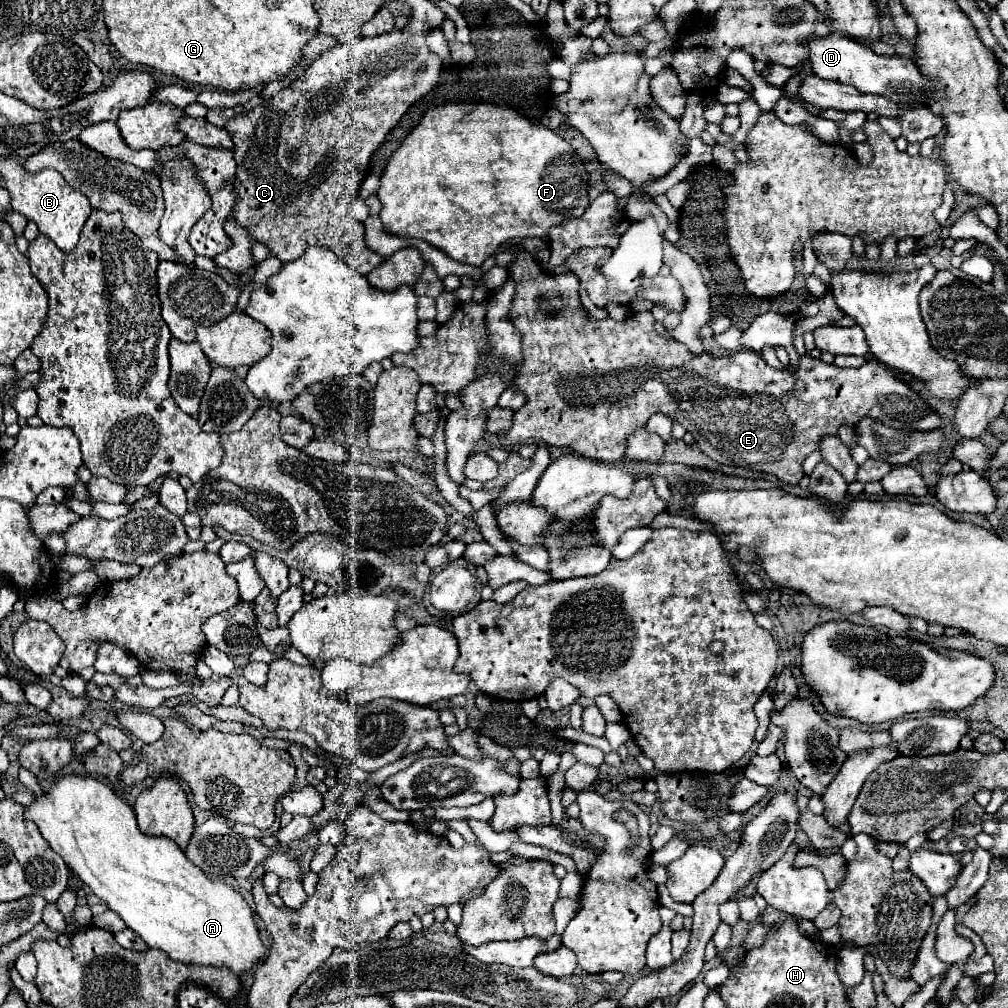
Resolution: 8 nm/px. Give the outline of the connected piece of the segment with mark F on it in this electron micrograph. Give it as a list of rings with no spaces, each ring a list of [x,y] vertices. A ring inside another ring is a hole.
[[[449,103],[449,105],[439,105],[431,111],[427,111],[419,125],[407,135],[407,139],[403,141],[403,145],[391,155],[387,169],[381,175],[381,185],[377,191],[379,201],[383,203],[383,209],[379,213],[385,231],[389,235],[397,235],[397,237],[409,237],[409,239],[423,239],[429,245],[437,247],[439,251],[443,251],[447,257],[459,261],[459,263],[467,263],[467,265],[475,265],[479,267],[489,255],[493,255],[497,251],[497,247],[505,241],[511,239],[523,239],[523,237],[547,237],[551,227],[557,227],[563,219],[569,217],[579,217],[587,205],[589,205],[589,197],[587,197],[587,173],[585,173],[585,165],[581,163],[581,159],[577,157],[577,153],[571,149],[571,145],[561,139],[559,135],[555,135],[551,129],[533,123],[531,119],[523,117],[517,109],[507,107],[507,105],[489,105],[489,103]]]

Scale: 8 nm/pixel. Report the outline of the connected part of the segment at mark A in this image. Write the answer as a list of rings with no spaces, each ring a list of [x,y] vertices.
[[[69,773],[57,779],[43,797],[33,797],[31,805],[25,805],[25,819],[39,827],[51,849],[59,853],[79,879],[89,885],[91,891],[103,899],[109,909],[115,911],[151,949],[161,949],[181,963],[227,967],[235,975],[243,975],[263,959],[265,945],[259,939],[253,911],[241,893],[225,883],[211,881],[199,867],[185,861],[185,853],[169,837],[141,833],[131,805],[123,797],[115,795],[103,781],[89,775]]]

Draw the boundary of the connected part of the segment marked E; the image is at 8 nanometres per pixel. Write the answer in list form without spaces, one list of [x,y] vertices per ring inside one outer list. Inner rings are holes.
[[[523,247],[507,271],[517,287],[511,319],[523,333],[525,355],[513,385],[525,389],[527,403],[513,413],[511,429],[499,435],[499,443],[505,447],[543,441],[545,445],[571,449],[581,457],[617,463],[623,459],[627,435],[645,427],[651,415],[663,413],[675,423],[681,423],[695,437],[697,447],[713,461],[767,471],[783,483],[797,485],[805,475],[801,467],[805,457],[819,447],[819,441],[825,435],[837,435],[841,425],[855,427],[863,417],[879,419],[893,429],[911,431],[933,431],[941,425],[941,417],[927,401],[913,393],[907,383],[893,377],[893,373],[875,359],[869,359],[859,369],[841,369],[805,353],[799,357],[797,369],[791,371],[791,367],[769,367],[757,351],[749,349],[737,351],[735,355],[695,355],[683,343],[659,335],[653,327],[655,319],[651,311],[633,313],[625,323],[615,319],[591,321],[583,307],[569,307],[573,303],[571,293],[579,293],[579,279],[573,273],[545,273]]]

